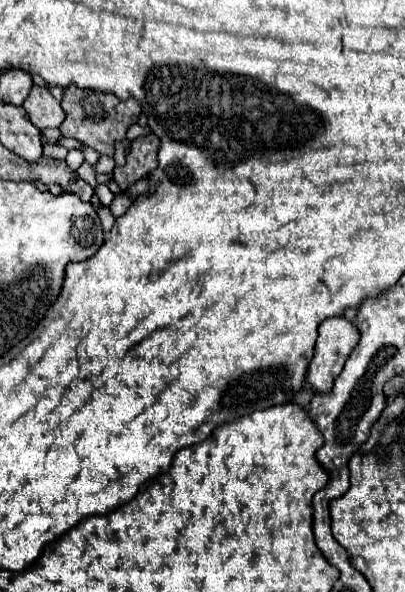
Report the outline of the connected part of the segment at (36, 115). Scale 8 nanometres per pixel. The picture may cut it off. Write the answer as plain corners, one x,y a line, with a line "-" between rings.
33,87
29,97
23,103
31,123
37,129
47,129
47,127
59,127
65,119
65,111
61,109
59,101
49,93
47,87

